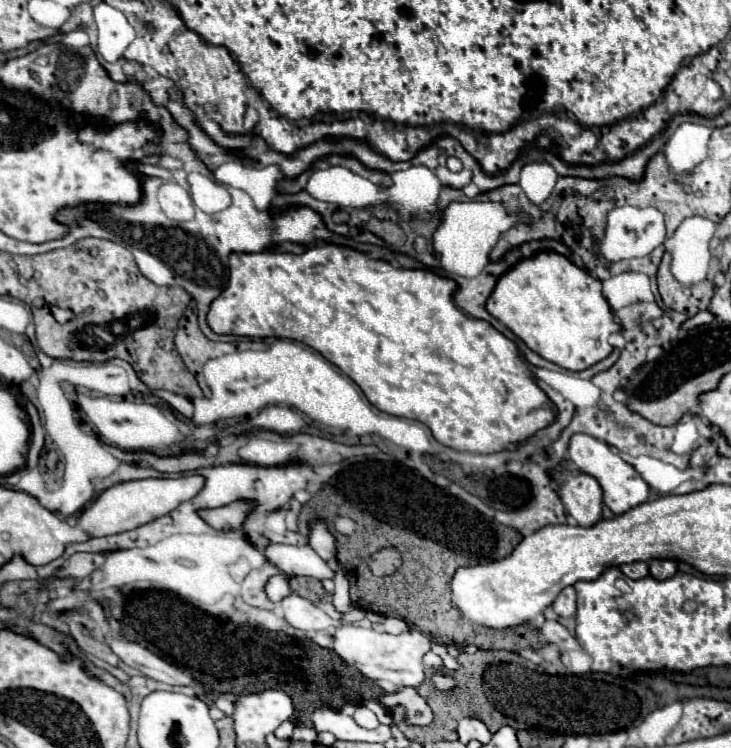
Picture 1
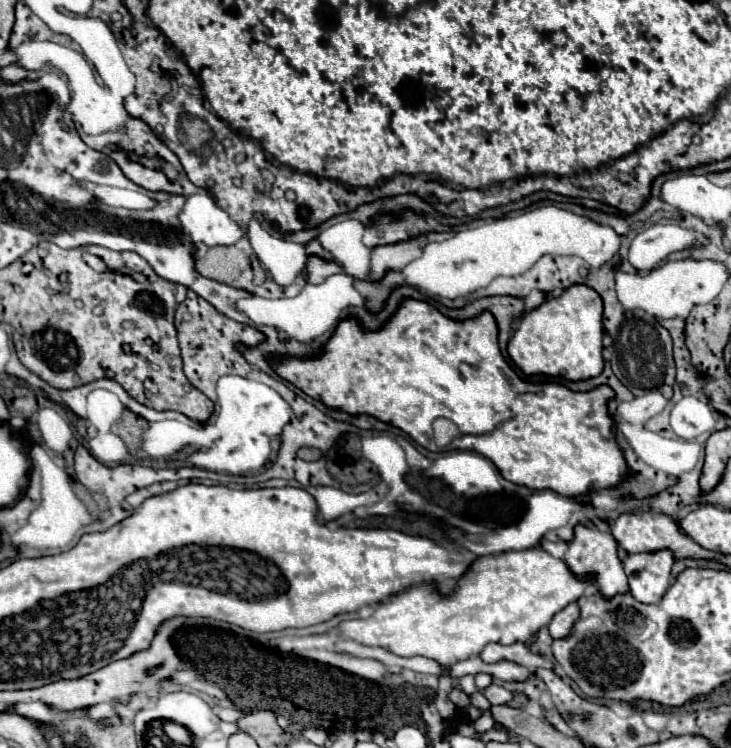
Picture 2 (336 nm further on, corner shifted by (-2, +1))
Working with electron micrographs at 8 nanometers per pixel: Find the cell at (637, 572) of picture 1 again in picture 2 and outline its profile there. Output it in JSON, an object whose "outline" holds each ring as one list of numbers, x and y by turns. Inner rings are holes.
{"outline":[[671,549,627,555,623,569,629,577,629,589,641,603,657,603,669,589,673,567]]}

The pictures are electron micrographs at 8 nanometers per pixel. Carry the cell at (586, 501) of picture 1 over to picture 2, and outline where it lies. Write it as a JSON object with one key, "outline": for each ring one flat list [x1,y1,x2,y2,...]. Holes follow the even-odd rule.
{"outline":[[575,525,575,537,567,543,569,549,565,553,565,563,569,565,569,569,577,575,585,575,585,573,595,573,597,581,595,585,599,587,599,591,605,597,613,597,615,593,625,593,627,587,627,577,623,567,619,565,619,557,617,557,617,541,609,531,599,531,597,527,589,527,589,525]]}

